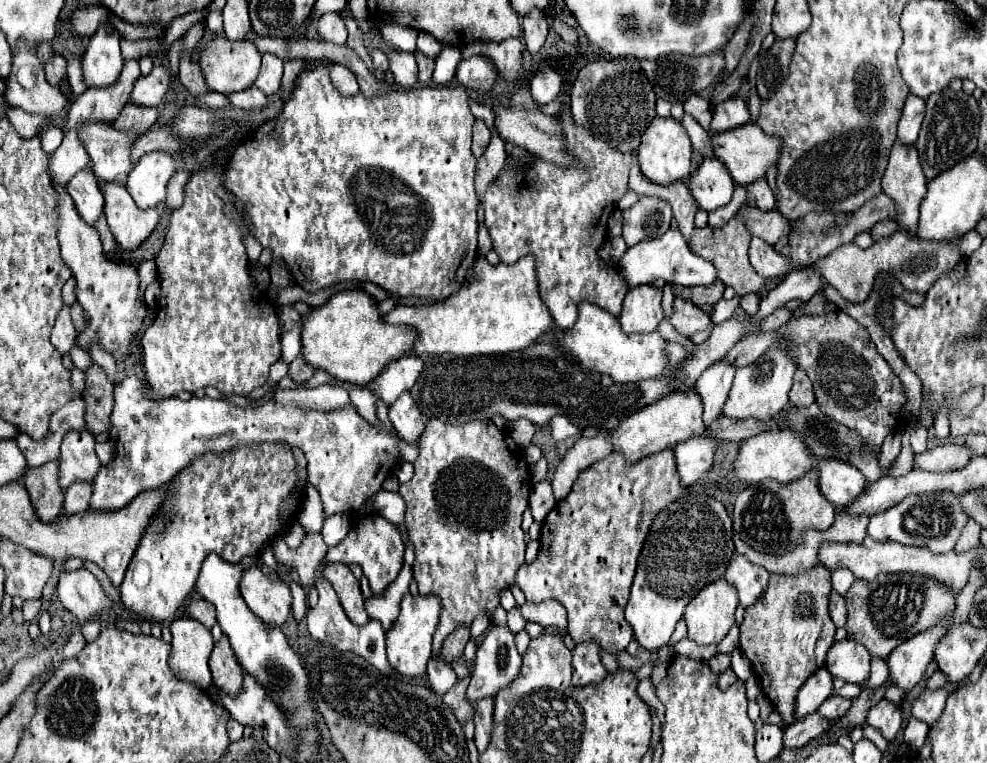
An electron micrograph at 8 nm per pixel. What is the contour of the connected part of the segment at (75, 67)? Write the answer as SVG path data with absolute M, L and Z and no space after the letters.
M78 58L68 60L68 80L70 80L74 96L80 96L86 90L86 84L84 84L84 78L82 78L82 66L80 66Z

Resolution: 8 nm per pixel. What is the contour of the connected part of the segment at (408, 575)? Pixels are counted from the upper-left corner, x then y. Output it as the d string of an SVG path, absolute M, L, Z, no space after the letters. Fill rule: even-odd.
M404 564L402 570L400 570L400 574L398 574L396 580L386 588L384 594L370 596L370 598L366 600L368 616L374 618L374 620L378 620L386 630L388 630L388 626L392 626L392 622L394 622L396 616L398 616L398 606L400 606L402 596L408 592L410 580L412 580L412 568L410 568L408 564Z

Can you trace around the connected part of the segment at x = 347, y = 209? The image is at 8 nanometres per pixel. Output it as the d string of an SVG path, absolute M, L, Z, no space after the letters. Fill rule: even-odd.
M316 64L314 68L302 68L296 78L296 88L292 98L284 102L280 114L262 126L258 126L252 136L242 142L228 164L226 170L226 188L236 196L236 202L244 206L248 220L252 222L252 236L264 246L272 250L274 258L280 258L298 286L306 292L318 292L332 284L344 280L360 280L360 282L374 282L380 288L398 294L402 298L434 298L446 300L452 292L460 290L460 282L466 280L466 268L474 264L476 258L476 226L478 226L478 196L474 190L474 166L476 158L472 156L472 124L474 116L468 108L468 94L462 86L418 86L410 90L398 90L386 96L366 98L364 94L356 96L342 96L332 80L330 80L330 66Z

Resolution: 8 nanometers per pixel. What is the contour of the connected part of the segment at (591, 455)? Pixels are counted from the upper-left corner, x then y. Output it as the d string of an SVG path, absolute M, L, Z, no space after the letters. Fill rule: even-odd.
M598 434L594 438L578 438L578 442L560 460L560 464L552 476L554 496L560 496L560 500L564 496L568 496L578 474L584 472L594 462L608 456L610 452L612 452L612 444L608 440L608 434Z

